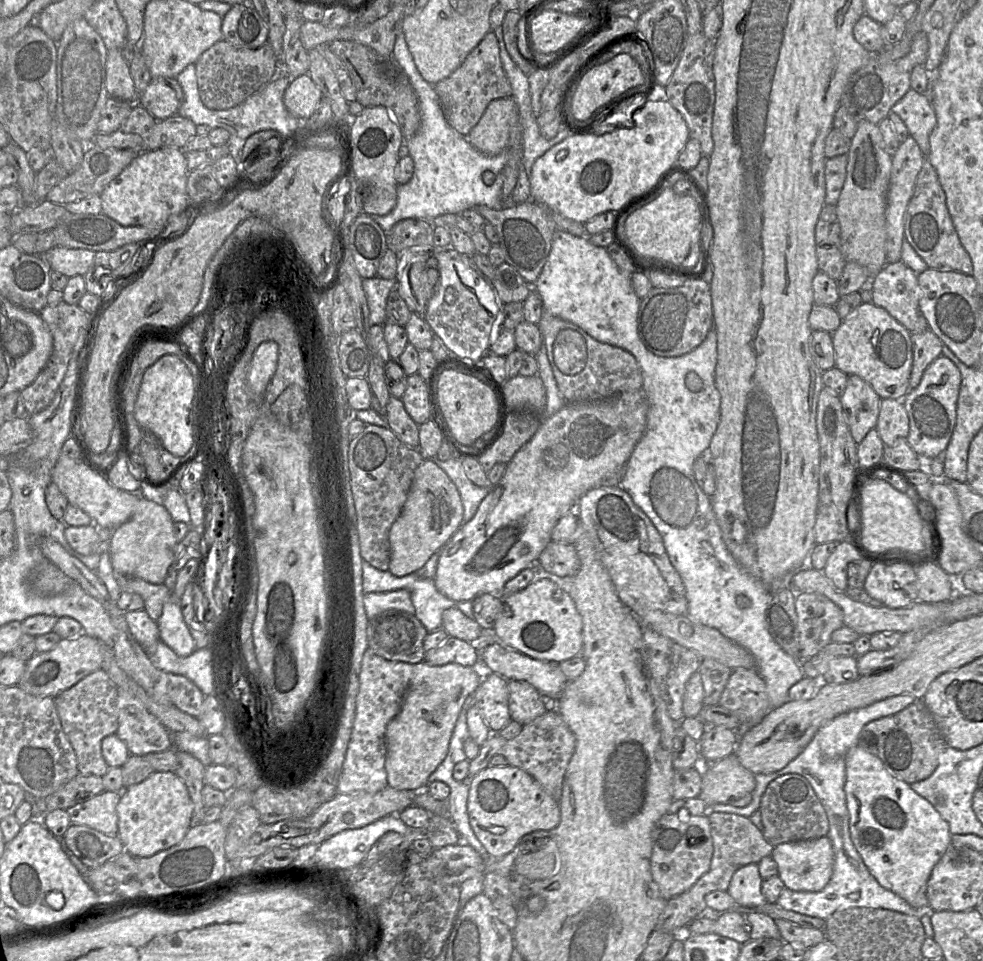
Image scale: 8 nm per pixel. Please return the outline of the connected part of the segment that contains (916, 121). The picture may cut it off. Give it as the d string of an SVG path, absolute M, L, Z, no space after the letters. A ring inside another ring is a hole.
M910 88L892 106L891 112L896 113L902 119L907 126L909 135L916 140L921 152L926 157L930 151L929 137L937 123L930 95Z

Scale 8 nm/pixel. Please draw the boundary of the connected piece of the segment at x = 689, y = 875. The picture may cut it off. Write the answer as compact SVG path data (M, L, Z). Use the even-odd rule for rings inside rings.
M666 813L652 831L650 870L653 880L665 900L688 891L705 874L711 864L713 840L708 815L690 816L683 813Z

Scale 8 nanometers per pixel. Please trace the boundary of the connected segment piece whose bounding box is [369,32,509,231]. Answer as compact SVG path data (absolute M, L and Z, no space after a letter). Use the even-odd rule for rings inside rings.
M403 32L398 33L392 54L408 75L419 101L420 127L412 138L406 140L409 156L414 161L414 173L408 183L397 186L397 204L389 214L369 216L383 231L389 231L403 219L431 221L444 214L461 214L480 205L492 209L505 207L502 200L502 169L509 160L508 151L497 155L484 154L468 141L467 136L447 123L434 85L424 80L418 71ZM484 171L494 173L495 181L491 185L483 182Z

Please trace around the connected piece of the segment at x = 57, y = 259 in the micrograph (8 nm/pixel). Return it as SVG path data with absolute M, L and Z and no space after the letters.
M55 246L42 254L52 271L57 271L68 278L82 275L94 265L95 252L88 249Z

